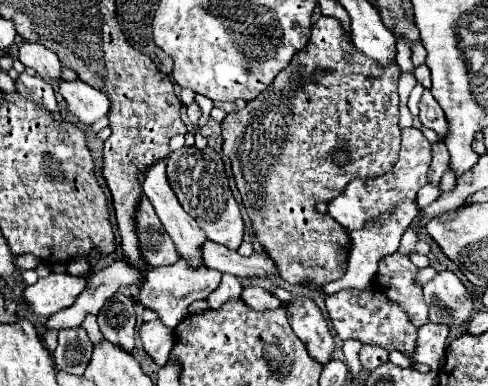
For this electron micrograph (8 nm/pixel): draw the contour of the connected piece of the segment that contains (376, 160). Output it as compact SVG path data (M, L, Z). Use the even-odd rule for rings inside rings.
M321 16L317 20L317 24L311 30L311 38L309 44L303 52L299 52L291 64L273 80L273 84L261 94L257 96L253 102L247 102L247 106L235 114L227 114L225 120L221 122L223 128L223 152L229 156L231 160L231 168L233 168L233 176L235 176L235 184L237 190L241 194L241 200L245 204L245 210L249 214L253 232L257 236L257 240L263 244L263 248L267 250L267 254L275 260L279 274L285 282L289 284L303 284L303 282L313 282L317 288L323 288L325 284L339 280L345 274L347 268L347 256L349 256L349 238L347 232L341 224L337 224L331 216L327 214L319 214L315 204L319 200L333 200L337 198L347 188L347 184L355 178L373 178L373 176L383 176L387 170L393 168L393 164L399 158L399 148L401 148L401 130L397 126L399 122L399 96L397 96L397 82L401 76L401 68L397 64L377 64L375 60L369 60L369 56L365 56L363 52L357 52L357 48L353 48L353 42L347 38L345 28L341 26L341 22L333 16ZM335 150L347 150L349 152L349 162L347 166L335 166Z

